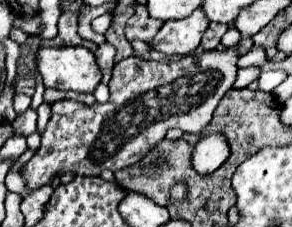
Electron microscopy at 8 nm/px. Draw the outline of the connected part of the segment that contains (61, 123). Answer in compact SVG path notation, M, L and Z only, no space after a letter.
M237 47L229 49L213 49L203 53L193 53L183 59L165 63L165 61L145 61L141 57L125 57L113 67L113 75L109 81L111 99L107 103L95 103L87 107L79 101L55 101L51 103L51 119L41 135L41 149L23 165L21 175L25 179L27 191L49 185L55 177L63 173L73 175L101 175L101 171L121 171L139 163L155 145L165 139L167 129L179 127L185 133L201 135L201 131L209 125L213 111L217 109L223 95L233 87L237 75Z

